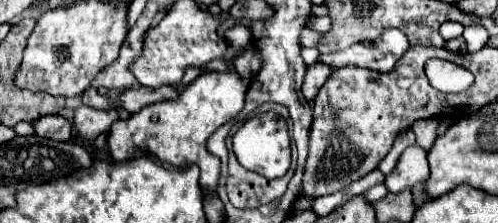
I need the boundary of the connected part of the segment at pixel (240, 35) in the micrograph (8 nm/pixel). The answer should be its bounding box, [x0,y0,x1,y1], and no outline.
[227,26,251,48]

